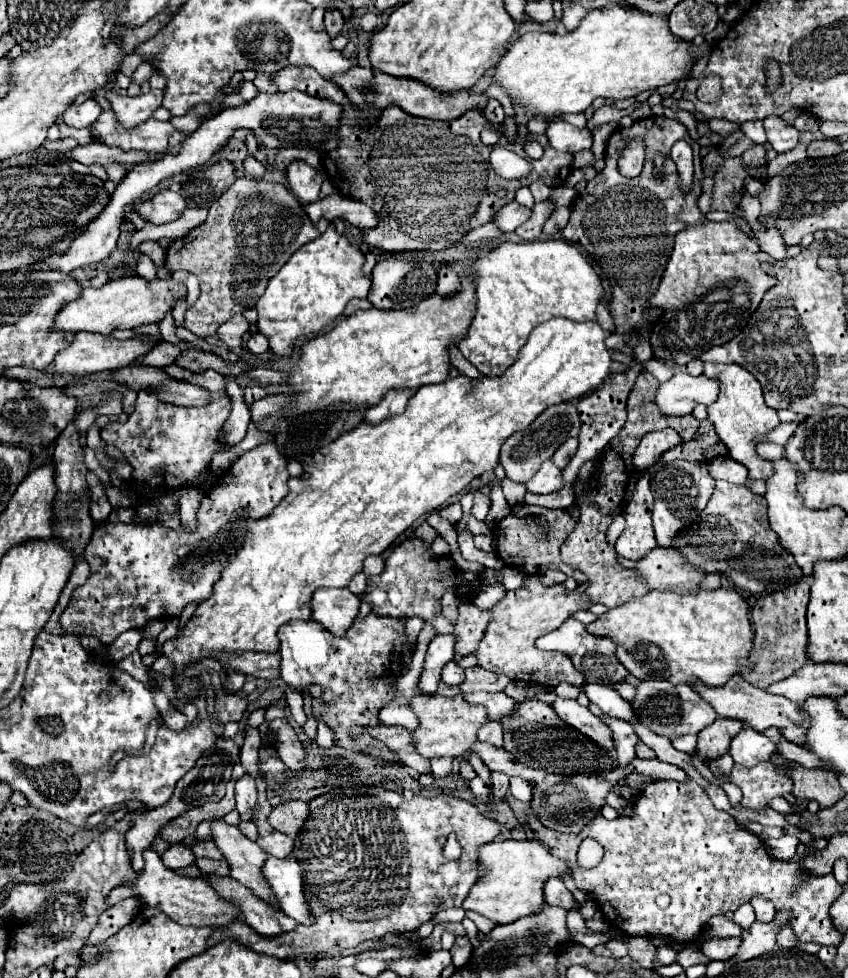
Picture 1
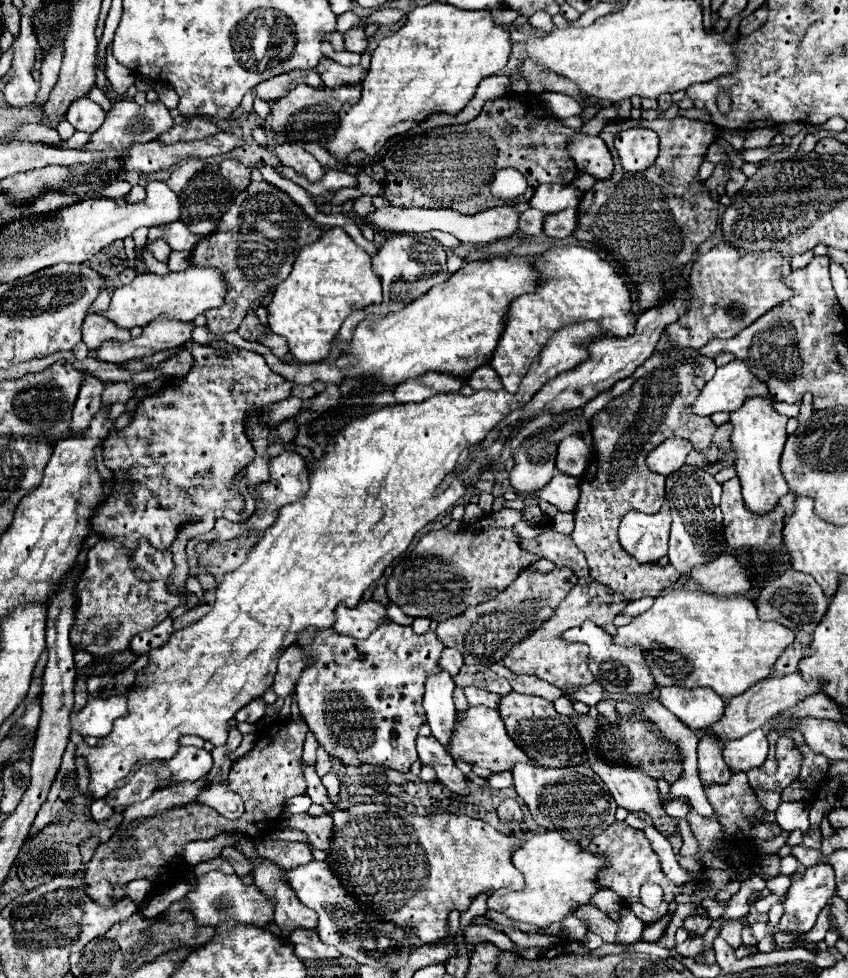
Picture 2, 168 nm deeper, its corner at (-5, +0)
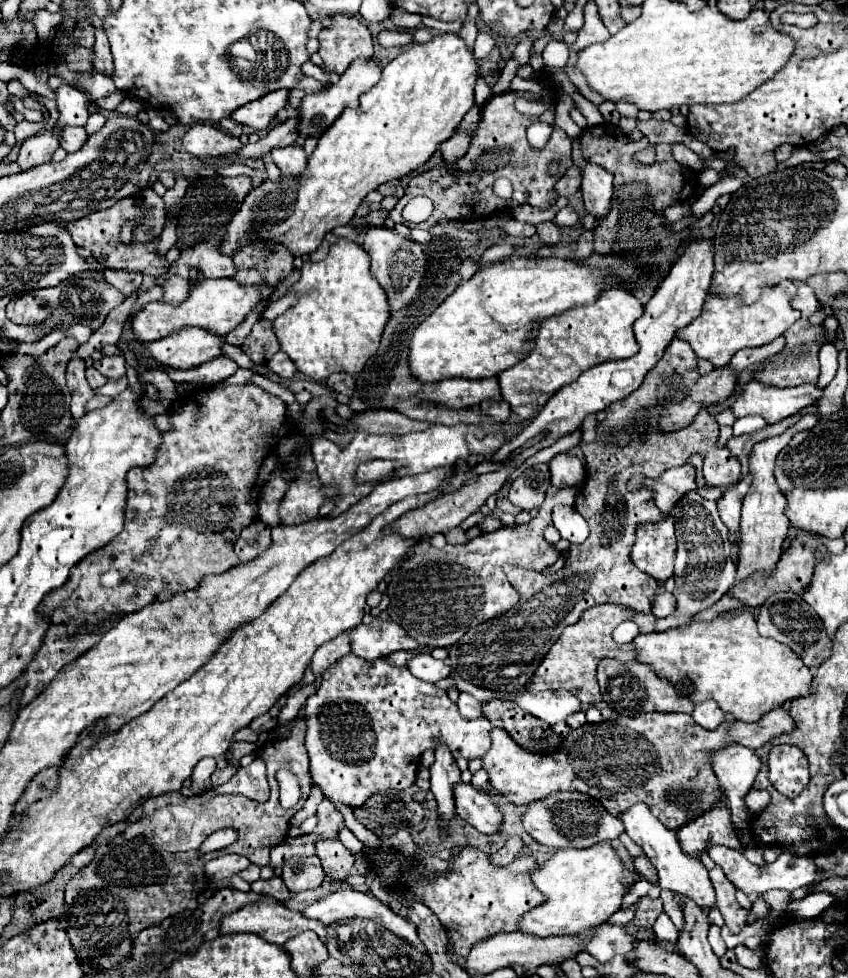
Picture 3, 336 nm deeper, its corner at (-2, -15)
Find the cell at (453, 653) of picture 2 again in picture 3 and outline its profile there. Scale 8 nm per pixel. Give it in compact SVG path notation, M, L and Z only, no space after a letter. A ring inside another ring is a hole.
M429 653L415 655L415 657L407 663L407 669L409 669L413 675L417 675L417 679L423 679L423 681L429 681L429 683L435 683L435 681L439 681L439 679L449 677L449 671L451 671L443 661L433 659Z

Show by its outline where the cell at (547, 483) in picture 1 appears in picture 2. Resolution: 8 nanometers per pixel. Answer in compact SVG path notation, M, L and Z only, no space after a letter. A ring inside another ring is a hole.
M556 472L556 476L552 476L552 480L536 492L536 496L540 500L554 504L560 512L572 512L572 510L576 510L576 500L580 498L578 484L580 484L578 478Z

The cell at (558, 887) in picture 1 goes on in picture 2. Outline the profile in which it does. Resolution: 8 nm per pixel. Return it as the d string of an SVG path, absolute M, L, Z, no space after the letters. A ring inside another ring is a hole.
M582 904L582 906L576 906L576 910L574 910L574 916L576 918L580 918L580 920L584 920L586 922L586 926L588 926L588 930L590 932L594 932L594 934L598 934L604 942L616 942L614 940L614 934L616 934L616 922L614 920L610 920L602 910L598 910L596 906L592 906L592 904Z

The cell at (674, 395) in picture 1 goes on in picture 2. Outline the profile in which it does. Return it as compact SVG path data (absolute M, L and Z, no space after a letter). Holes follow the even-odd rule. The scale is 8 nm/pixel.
M734 360L716 370L714 378L706 382L692 404L692 412L710 416L714 412L732 412L740 408L748 396L768 396L768 388L752 376L748 366Z

